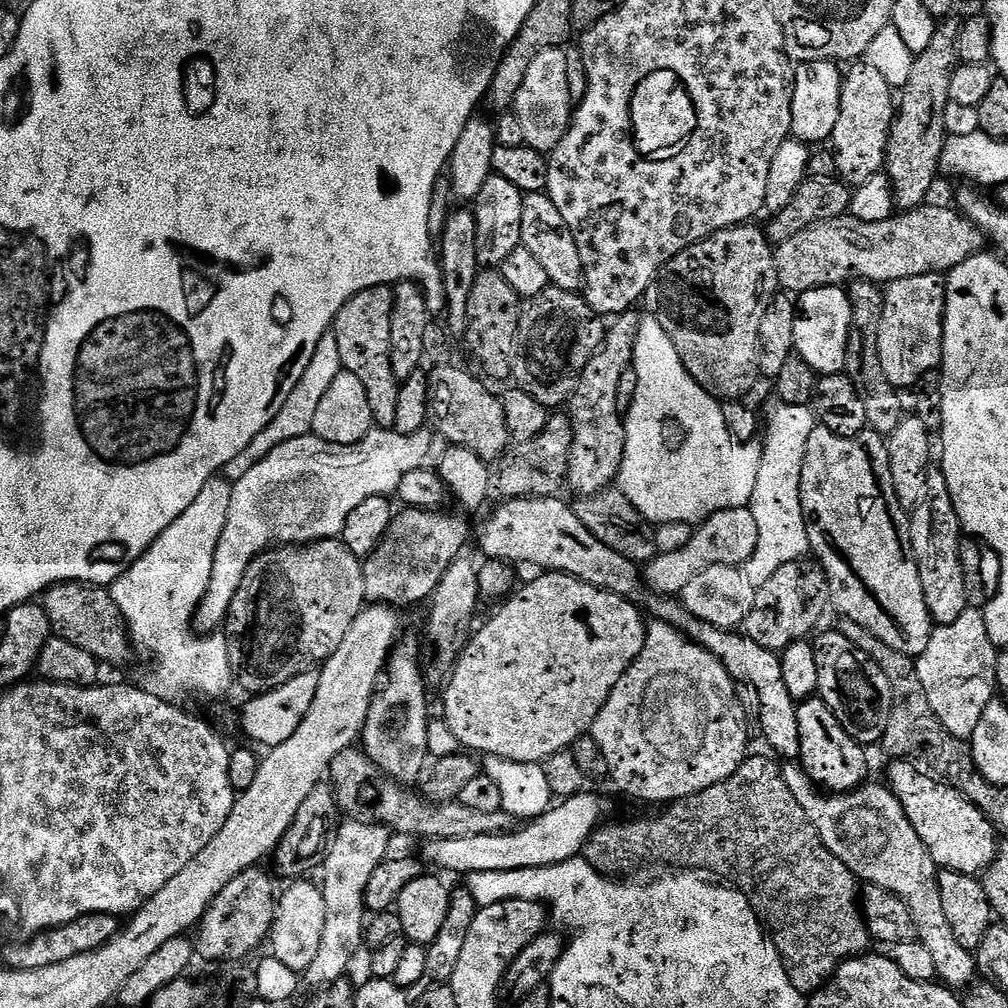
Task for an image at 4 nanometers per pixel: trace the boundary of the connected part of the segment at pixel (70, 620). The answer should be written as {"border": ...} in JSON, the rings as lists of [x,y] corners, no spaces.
{"border":[[[54,584],[42,596],[42,607],[50,620],[52,636],[60,636],[66,642],[86,650],[101,665],[124,664],[134,653],[128,638],[128,629],[120,617],[118,606],[107,587],[95,584]]]}

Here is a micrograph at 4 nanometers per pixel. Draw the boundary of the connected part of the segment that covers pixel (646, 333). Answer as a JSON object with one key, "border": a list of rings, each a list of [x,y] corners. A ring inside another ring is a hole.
{"border":[[[641,315],[632,364],[638,374],[638,390],[624,420],[624,457],[618,477],[618,487],[625,498],[653,525],[682,522],[699,526],[719,509],[745,507],[752,498],[755,467],[751,463],[748,465],[743,454],[736,449],[739,448],[737,441],[732,439],[726,418],[722,418],[721,401],[698,386],[692,375],[684,371],[682,358],[678,358],[678,350],[674,350],[674,342],[670,342],[666,330],[662,330],[650,315]],[[672,368],[678,373],[676,380],[672,380]],[[659,404],[664,404],[661,416]]]}

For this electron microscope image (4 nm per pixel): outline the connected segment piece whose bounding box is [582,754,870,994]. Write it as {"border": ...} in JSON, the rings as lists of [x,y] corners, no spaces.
{"border":[[[749,755],[730,778],[693,796],[671,801],[657,811],[660,812],[657,816],[640,816],[621,824],[601,823],[584,843],[582,859],[593,870],[609,878],[623,877],[623,872],[630,871],[632,864],[669,864],[672,870],[713,872],[708,874],[727,882],[750,902],[782,962],[786,978],[790,978],[790,986],[811,994],[828,981],[842,961],[865,955],[869,951],[870,937],[858,915],[856,875],[826,850],[820,841],[820,833],[790,794],[781,767],[776,766],[775,759],[772,760]]]}

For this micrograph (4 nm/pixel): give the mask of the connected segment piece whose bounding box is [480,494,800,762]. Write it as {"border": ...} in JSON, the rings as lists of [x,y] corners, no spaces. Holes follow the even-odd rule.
{"border":[[[523,496],[517,500],[497,503],[497,508],[484,520],[480,528],[480,548],[489,560],[502,560],[513,566],[533,564],[544,572],[565,572],[590,586],[598,586],[607,592],[625,596],[639,606],[649,617],[674,626],[683,636],[698,646],[702,646],[726,670],[737,685],[752,688],[756,695],[756,716],[760,719],[760,732],[764,740],[777,752],[777,757],[785,756],[788,762],[799,755],[800,739],[796,721],[797,705],[782,682],[782,668],[777,653],[758,646],[743,631],[719,628],[710,622],[699,620],[686,608],[680,598],[661,596],[647,587],[636,588],[638,566],[630,558],[622,558],[618,550],[598,542],[586,526],[576,516],[573,505],[567,504],[560,496]],[[780,755],[780,756],[779,756]]]}

